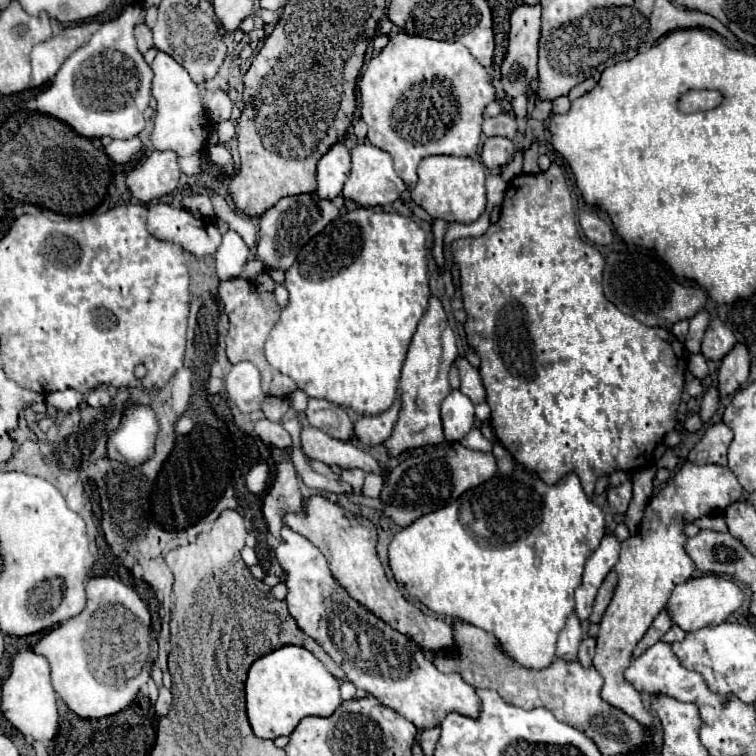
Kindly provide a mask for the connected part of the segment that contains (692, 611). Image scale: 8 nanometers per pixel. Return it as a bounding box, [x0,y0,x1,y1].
[666,575,742,631]

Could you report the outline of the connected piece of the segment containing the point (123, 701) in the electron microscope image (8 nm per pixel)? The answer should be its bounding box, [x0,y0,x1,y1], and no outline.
[34,577,152,719]

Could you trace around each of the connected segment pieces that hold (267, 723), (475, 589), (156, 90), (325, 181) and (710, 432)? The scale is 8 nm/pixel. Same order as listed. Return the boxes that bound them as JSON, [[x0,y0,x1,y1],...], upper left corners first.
[[246,645,340,739],[388,465,604,669],[152,51,210,177],[316,141,350,199],[698,423,734,465]]

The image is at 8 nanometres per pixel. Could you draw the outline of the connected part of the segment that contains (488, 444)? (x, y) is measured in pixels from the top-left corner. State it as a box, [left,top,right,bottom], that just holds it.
[460,429,492,451]

